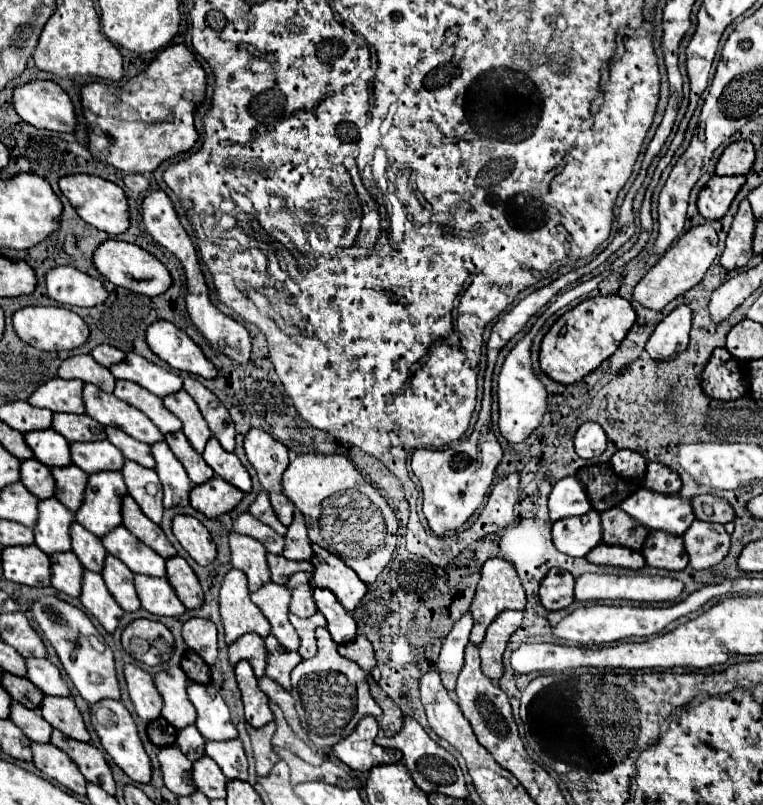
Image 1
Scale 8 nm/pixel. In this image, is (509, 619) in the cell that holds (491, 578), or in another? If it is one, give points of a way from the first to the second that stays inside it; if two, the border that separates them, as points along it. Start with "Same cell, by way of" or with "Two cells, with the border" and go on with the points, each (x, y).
Two cells, with the border (479, 645), (484, 641), (486, 630), (496, 619), (496, 616), (509, 609), (524, 611)

